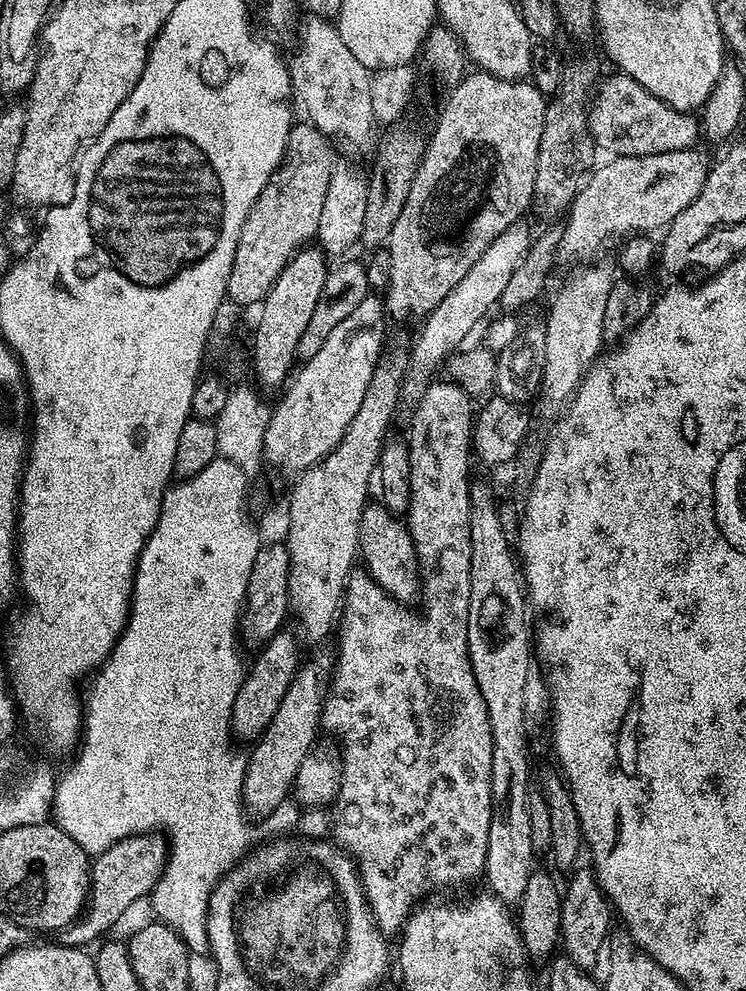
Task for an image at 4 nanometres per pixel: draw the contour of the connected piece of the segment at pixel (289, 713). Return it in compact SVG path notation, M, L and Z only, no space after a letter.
M320 652L312 661L301 663L296 677L286 690L286 698L278 706L270 726L255 741L253 752L248 759L248 770L244 775L244 806L249 813L272 816L276 807L289 799L292 783L298 774L298 766L313 751L316 732L321 731L320 715L324 709L326 689L334 671L331 655Z

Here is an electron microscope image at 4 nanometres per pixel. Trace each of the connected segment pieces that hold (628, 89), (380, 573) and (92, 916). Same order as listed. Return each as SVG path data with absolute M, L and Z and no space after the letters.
M614 75L599 83L589 107L588 129L593 143L612 156L662 154L693 147L700 138L699 119L691 113L676 111L656 98L628 75Z
M372 502L365 507L360 519L359 555L363 567L382 590L386 590L400 604L411 605L412 599L422 592L420 579L420 559L416 556L416 543L408 532L408 525L399 515L393 514L383 503Z
M143 832L137 836L124 838L99 853L91 861L92 887L86 914L81 915L79 920L75 920L69 928L64 929L63 943L69 946L89 946L88 944L95 945L101 938L107 937L111 933L108 931L143 896L145 899L151 893L153 886L164 872L164 863L168 860L169 847L167 839L160 832Z

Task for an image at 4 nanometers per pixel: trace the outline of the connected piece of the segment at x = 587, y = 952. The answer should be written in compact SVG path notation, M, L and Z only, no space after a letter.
M580 866L571 873L568 888L563 889L560 901L560 935L562 937L562 948L568 959L576 963L579 968L592 970L596 959L601 959L602 949L610 935L613 927L614 909L608 903L600 883L596 881L596 873L591 867Z

